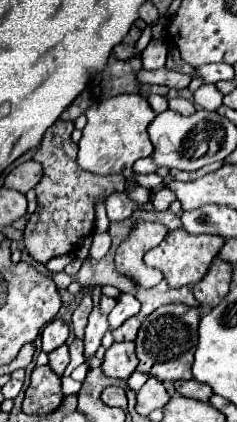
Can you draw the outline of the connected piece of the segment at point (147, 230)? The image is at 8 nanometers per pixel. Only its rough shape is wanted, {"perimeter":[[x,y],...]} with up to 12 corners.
{"perimeter":[[136,223],[116,249],[116,269],[140,287],[154,287],[162,273],[142,257],[168,229]]}

